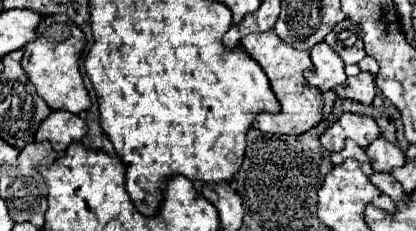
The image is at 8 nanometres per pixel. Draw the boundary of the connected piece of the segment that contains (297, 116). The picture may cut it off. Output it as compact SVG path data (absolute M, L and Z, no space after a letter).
M265 31L265 33L251 33L243 37L241 49L253 57L265 75L269 77L271 89L277 95L281 103L281 113L271 115L271 113L261 113L257 115L257 129L263 133L279 133L279 135L303 135L307 133L309 127L315 127L323 119L323 97L321 91L311 87L303 73L311 69L311 57L309 51L297 51L295 47L289 47L283 43L275 31Z

